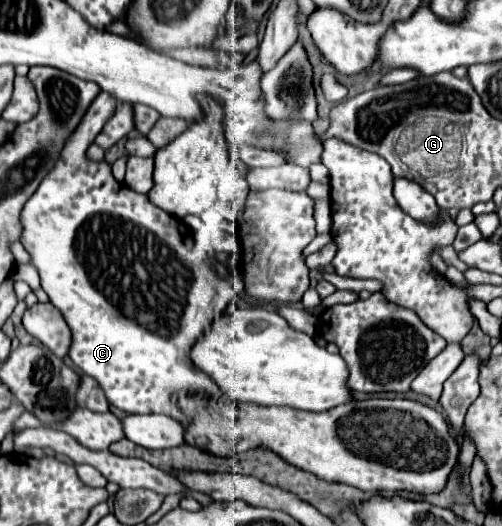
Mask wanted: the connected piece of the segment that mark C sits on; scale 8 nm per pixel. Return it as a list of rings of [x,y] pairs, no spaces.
[[[104,91],[92,101],[86,115],[82,117],[82,123],[78,125],[78,131],[74,131],[74,135],[66,141],[66,147],[62,149],[62,159],[58,159],[58,163],[54,165],[54,171],[50,171],[46,175],[46,179],[42,179],[40,187],[26,201],[26,205],[22,209],[22,239],[20,239],[20,243],[28,251],[32,265],[40,273],[40,287],[48,293],[50,303],[60,309],[68,327],[72,329],[72,347],[70,347],[68,355],[74,361],[74,365],[80,367],[86,375],[94,377],[100,383],[100,387],[104,389],[106,399],[110,403],[114,403],[118,409],[124,409],[126,413],[164,413],[164,415],[174,417],[180,423],[188,425],[186,415],[176,405],[176,395],[180,395],[180,393],[196,393],[196,395],[212,395],[212,397],[222,395],[222,391],[214,385],[214,381],[204,371],[200,371],[198,367],[192,365],[192,361],[188,359],[188,349],[200,339],[200,335],[212,323],[214,315],[220,313],[222,309],[226,309],[226,305],[234,297],[234,289],[230,287],[230,283],[226,279],[220,279],[216,275],[216,271],[208,259],[202,259],[192,251],[192,243],[184,241],[186,239],[186,227],[184,227],[184,237],[182,237],[182,227],[180,227],[180,221],[176,217],[166,215],[166,211],[152,205],[146,195],[140,195],[140,193],[132,191],[130,187],[126,187],[124,183],[118,183],[106,161],[90,161],[86,157],[88,145],[96,139],[102,125],[116,111],[116,105],[118,105],[118,101]]]

